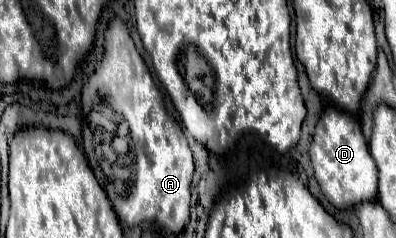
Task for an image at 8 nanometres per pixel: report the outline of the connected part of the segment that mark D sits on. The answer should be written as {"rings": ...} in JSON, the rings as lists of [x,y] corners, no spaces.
{"rings":[[[327,107],[317,121],[313,143],[309,149],[315,179],[327,197],[327,201],[337,209],[347,209],[363,201],[377,199],[377,169],[375,161],[367,149],[367,141],[361,133],[359,123],[341,109]]]}

